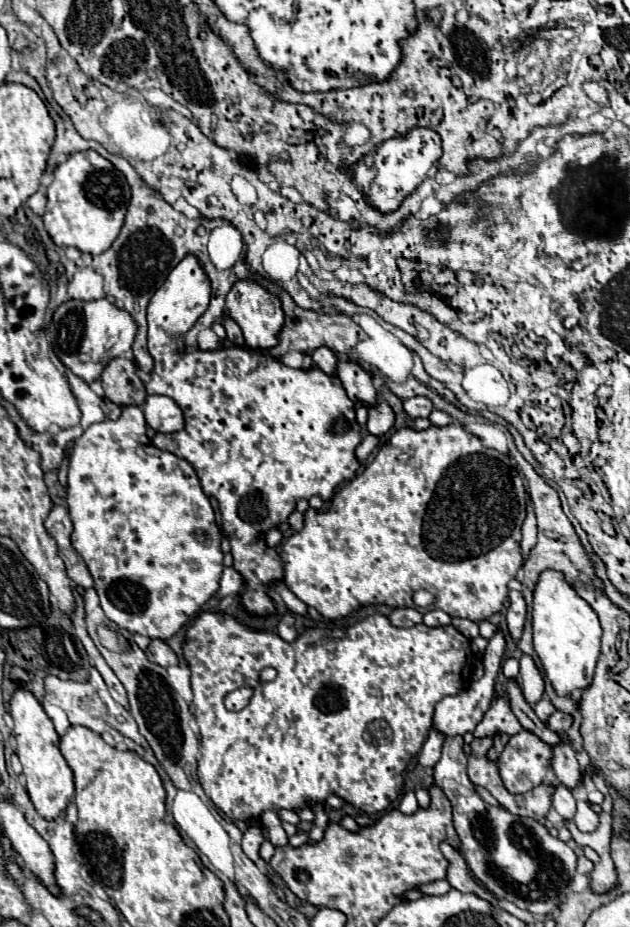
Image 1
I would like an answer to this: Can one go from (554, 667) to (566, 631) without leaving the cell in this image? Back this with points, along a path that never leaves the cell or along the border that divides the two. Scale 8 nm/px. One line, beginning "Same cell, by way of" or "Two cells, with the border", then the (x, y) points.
Same cell, by way of (560, 650)

